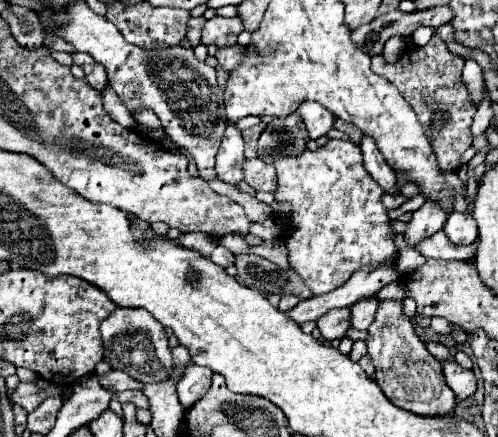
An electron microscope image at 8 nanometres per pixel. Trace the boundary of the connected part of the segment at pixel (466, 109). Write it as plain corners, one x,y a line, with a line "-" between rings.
433,36
427,46
417,46
405,50
405,54
395,64
385,64
381,56
373,58
373,70
387,78
401,96
409,102
417,120
421,122
437,162
443,170
455,170
459,166
461,154
471,146
471,122
477,112
473,102
469,100
467,88
461,82
463,58
453,56
441,38

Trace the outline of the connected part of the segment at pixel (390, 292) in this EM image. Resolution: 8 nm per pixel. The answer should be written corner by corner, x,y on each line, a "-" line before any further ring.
403,280
387,284
387,288
381,288
377,294
377,300
405,300
405,298
407,298
407,286

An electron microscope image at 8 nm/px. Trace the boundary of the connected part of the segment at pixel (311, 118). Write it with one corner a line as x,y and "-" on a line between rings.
303,102
297,108
297,114
303,118
305,128
309,132
309,136
315,140
319,136
325,136
331,128
333,128
333,120
335,116
327,112
327,108
321,108
321,104
313,104
313,102

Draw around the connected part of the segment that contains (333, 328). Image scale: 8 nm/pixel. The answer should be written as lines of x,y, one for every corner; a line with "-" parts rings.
335,308
317,320
317,328
325,340
337,340
351,330
351,308

